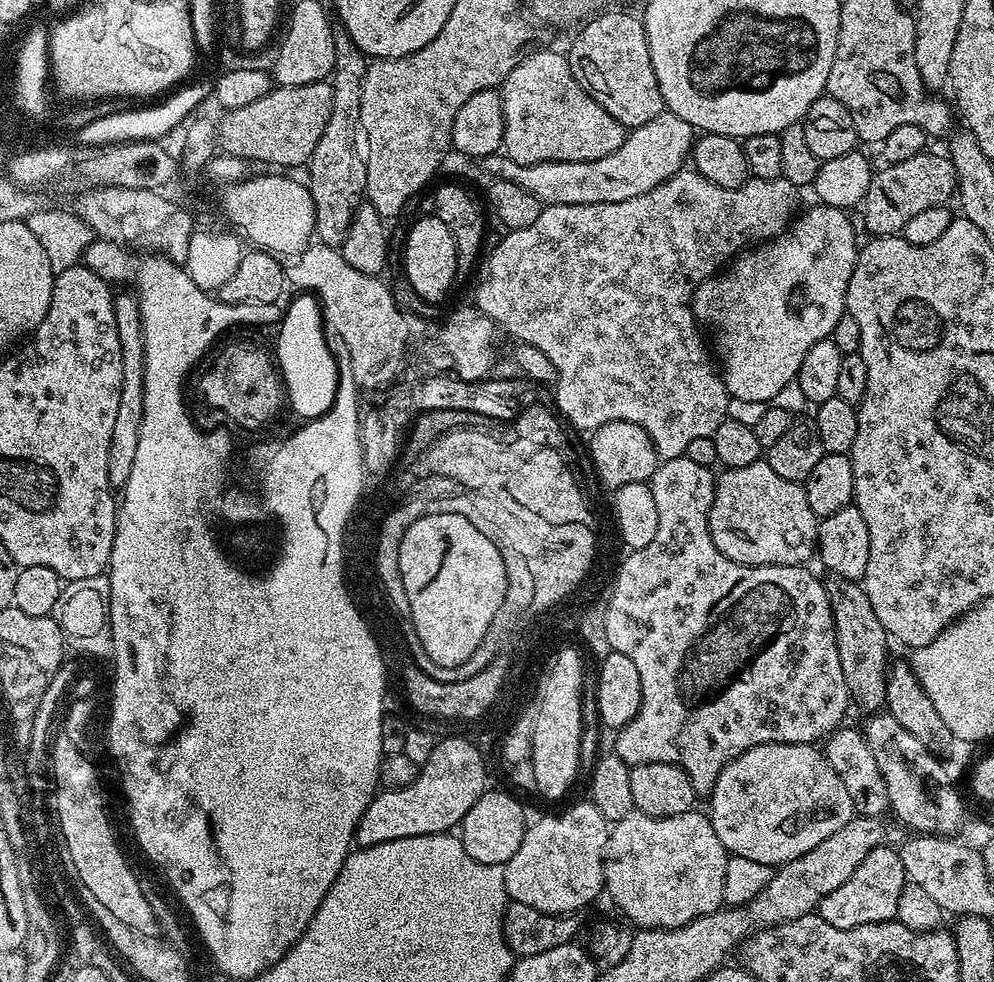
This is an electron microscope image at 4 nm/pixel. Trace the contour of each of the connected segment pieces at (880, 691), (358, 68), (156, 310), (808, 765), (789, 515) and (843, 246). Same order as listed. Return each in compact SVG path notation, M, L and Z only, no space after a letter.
M832 578L826 587L838 638L838 659L842 662L842 678L846 678L849 697L864 714L875 714L885 707L889 634L882 622L878 622L878 614L874 614L874 606L870 606L870 598L866 598L863 583Z
M331 23L331 37L334 39L335 66L332 70L331 110L329 121L318 144L306 165L308 180L306 187L314 202L314 234L319 243L341 249L350 222L363 201L368 185L367 159L358 148L361 131L361 96L369 61L360 47L350 38L344 23Z
M96 238L84 249L82 260L90 270L94 270L94 274L98 274L106 281L133 280L136 283L134 296L139 301L141 330L144 333L144 392L178 390L187 363L197 357L211 335L219 332L223 324L235 326L241 323L245 319L243 317L246 311L245 305L227 304L215 295L200 289L181 265L161 254L148 254L152 256L144 256L139 260L128 252L131 251L127 247L118 245L114 241Z
M759 744L750 750L746 750L731 764L725 766L722 774L718 774L716 785L712 787L710 793L711 800L710 819L714 826L714 834L718 834L718 842L722 842L724 851L734 856L750 858L750 862L762 862L773 866L785 864L800 855L806 854L807 851L813 850L814 846L818 846L824 838L830 837L830 834L834 834L836 830L842 829L842 826L845 826L854 817L850 794L846 791L846 785L842 782L842 778L834 770L834 766L830 766L830 762L825 758L823 751L810 744Z
M764 458L750 466L724 468L717 475L708 529L714 546L739 564L804 566L818 548L818 517L806 502L803 483L780 477Z
M817 203L815 207L810 209L809 212L801 211L780 235L772 237L771 240L761 243L759 246L753 247L743 254L737 255L727 265L726 270L721 271L719 275L710 277L709 280L703 280L696 287L696 292L692 296L692 312L695 313L697 321L704 326L709 324L712 327L713 334L716 335L716 348L714 344L714 352L718 357L719 367L722 369L724 385L728 387L729 397L733 400L758 402L761 405L765 402L775 401L780 395L782 386L786 386L790 381L797 379L799 367L802 366L802 360L806 357L807 351L816 342L829 339L834 330L834 325L838 323L838 318L846 315L844 306L846 302L846 290L850 282L850 274L856 265L856 253L858 251L856 236L852 233L852 224L848 221L849 213L845 209L831 208L822 203Z

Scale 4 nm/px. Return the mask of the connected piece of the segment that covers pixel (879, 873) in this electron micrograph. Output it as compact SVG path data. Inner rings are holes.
M892 846L872 849L842 886L822 898L818 915L838 930L894 920L898 910L898 894L902 894L905 883L899 851Z

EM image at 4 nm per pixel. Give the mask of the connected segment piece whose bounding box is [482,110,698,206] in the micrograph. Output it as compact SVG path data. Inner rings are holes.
M665 110L658 114L658 118L650 118L646 126L631 129L622 146L618 146L614 154L606 154L606 158L594 158L590 162L519 164L506 154L497 154L483 157L482 164L488 167L489 177L518 182L522 190L530 190L530 194L544 206L626 202L626 198L638 198L638 194L654 190L675 172L681 171L689 163L697 135L697 129L692 128L686 118L678 118L678 114Z

